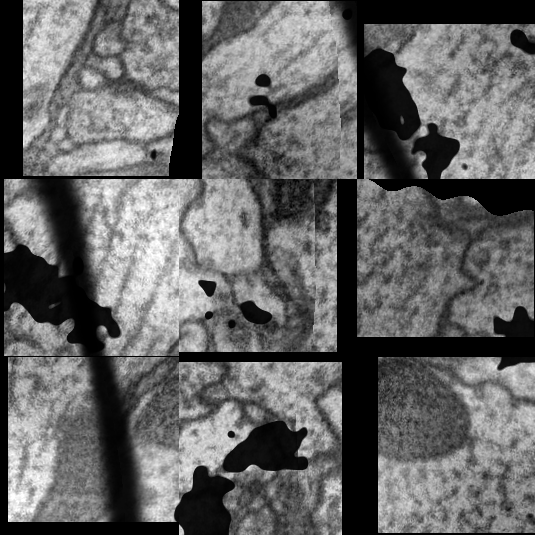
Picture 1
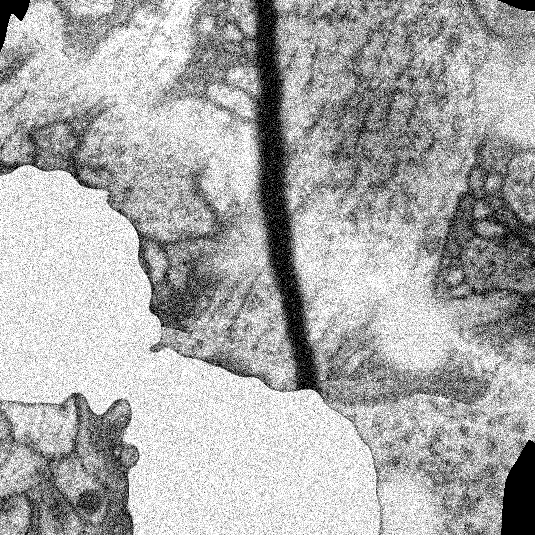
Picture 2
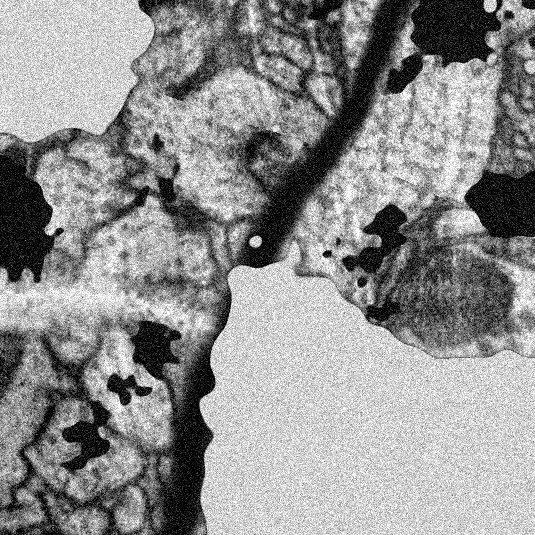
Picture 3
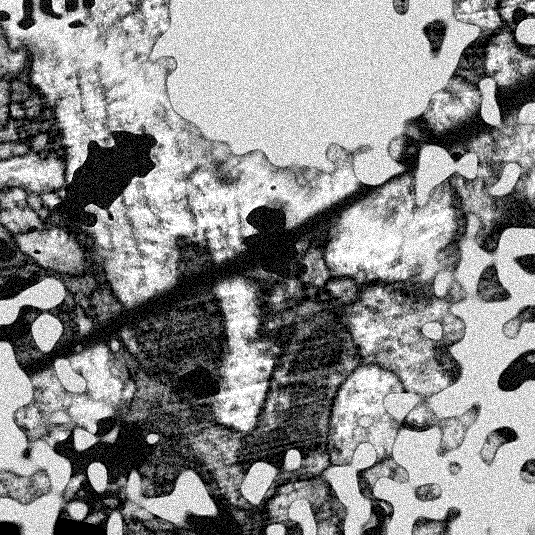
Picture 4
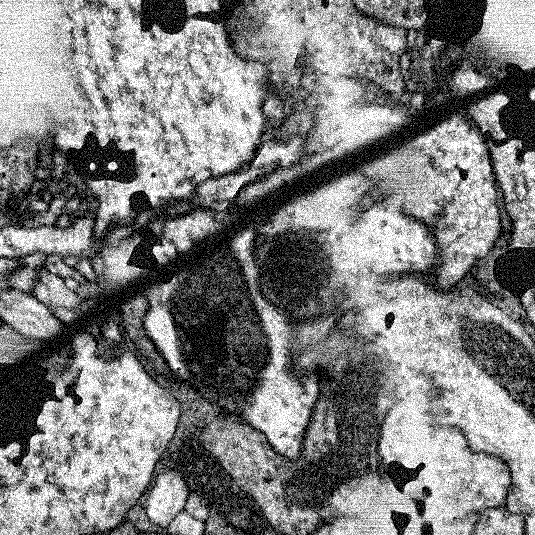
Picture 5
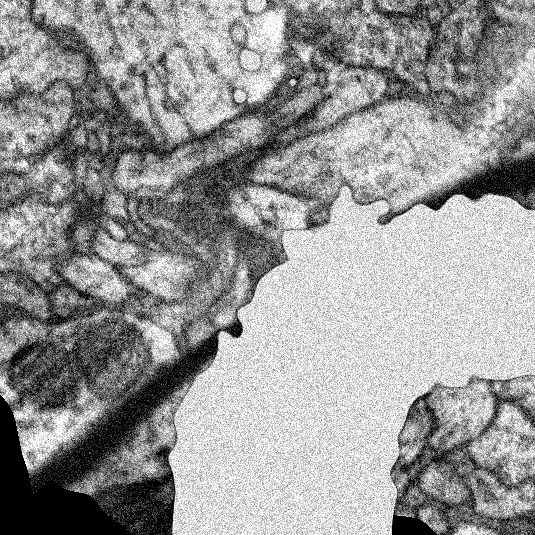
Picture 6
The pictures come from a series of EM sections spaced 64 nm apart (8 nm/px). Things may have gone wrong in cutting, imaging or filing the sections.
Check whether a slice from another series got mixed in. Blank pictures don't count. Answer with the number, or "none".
none

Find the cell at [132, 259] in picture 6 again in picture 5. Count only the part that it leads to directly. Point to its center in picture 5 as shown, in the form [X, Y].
[50, 289]

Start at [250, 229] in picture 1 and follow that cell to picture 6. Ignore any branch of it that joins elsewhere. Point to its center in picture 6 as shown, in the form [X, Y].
[458, 392]

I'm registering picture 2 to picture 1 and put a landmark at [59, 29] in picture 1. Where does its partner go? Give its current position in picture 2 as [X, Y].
[446, 176]

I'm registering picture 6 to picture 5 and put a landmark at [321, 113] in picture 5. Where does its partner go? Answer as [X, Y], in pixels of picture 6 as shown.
[335, 82]

